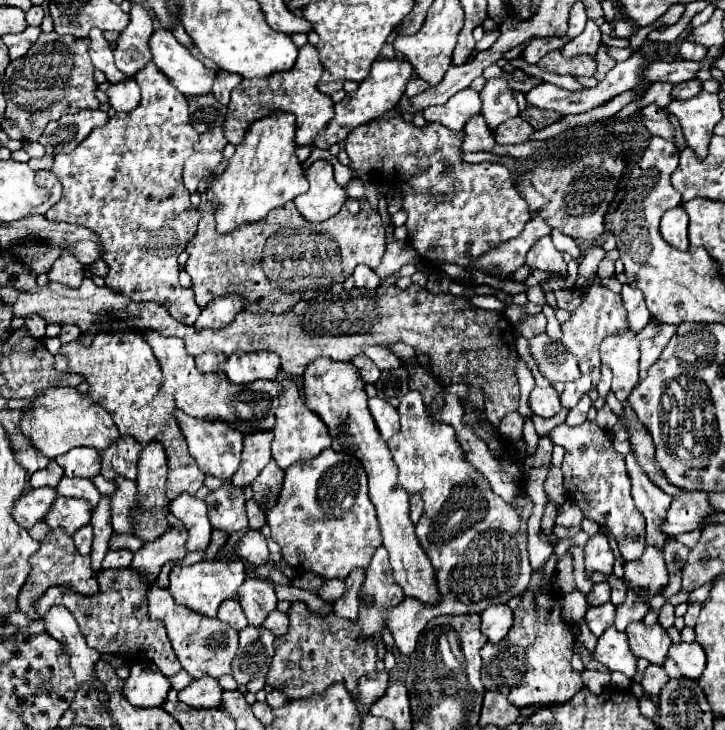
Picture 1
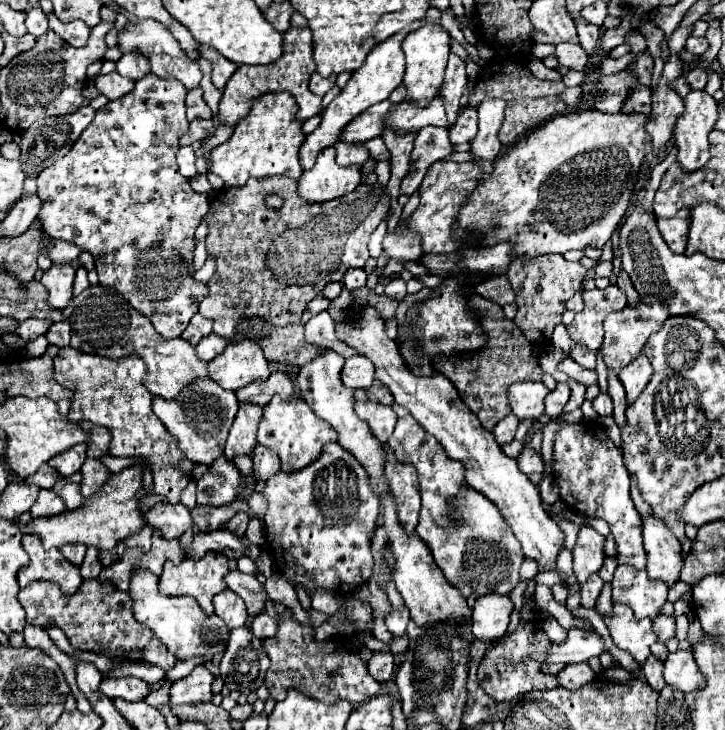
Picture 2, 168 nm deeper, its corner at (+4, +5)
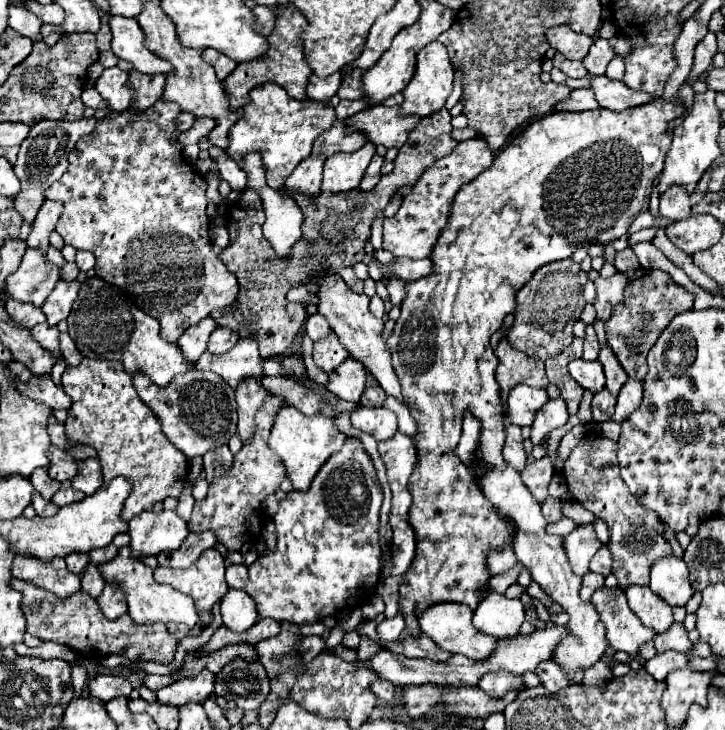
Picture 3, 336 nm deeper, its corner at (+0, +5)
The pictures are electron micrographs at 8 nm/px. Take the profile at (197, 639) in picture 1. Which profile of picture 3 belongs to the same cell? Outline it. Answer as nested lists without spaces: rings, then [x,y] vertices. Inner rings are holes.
[[[127,546],[117,552],[115,560],[109,560],[107,564],[101,564],[97,568],[103,574],[103,580],[107,584],[119,584],[119,588],[123,588],[123,592],[127,596],[127,604],[129,604],[129,616],[137,624],[147,624],[147,622],[169,624],[169,622],[175,622],[175,624],[187,624],[191,628],[191,636],[201,634],[203,628],[201,628],[201,620],[197,616],[193,598],[187,594],[181,594],[179,590],[175,590],[171,586],[157,584],[153,580],[153,570],[149,566],[145,566],[141,560],[131,558],[131,550]]]

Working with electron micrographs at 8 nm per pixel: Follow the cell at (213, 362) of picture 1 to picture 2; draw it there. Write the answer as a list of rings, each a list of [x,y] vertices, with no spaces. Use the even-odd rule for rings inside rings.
[[[209,334],[205,336],[197,346],[195,346],[195,352],[199,356],[199,360],[203,362],[209,362],[213,360],[215,356],[219,356],[219,352],[223,352],[223,348],[227,346],[227,340],[217,336],[217,334]]]

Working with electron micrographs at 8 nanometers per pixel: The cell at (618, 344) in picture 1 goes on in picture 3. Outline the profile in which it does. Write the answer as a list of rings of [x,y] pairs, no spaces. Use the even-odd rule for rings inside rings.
[[[649,270],[643,278],[627,282],[623,304],[615,304],[611,318],[605,322],[607,332],[607,344],[613,348],[617,360],[621,362],[623,370],[629,374],[629,378],[643,380],[647,374],[647,354],[659,334],[667,328],[667,324],[673,320],[673,316],[687,312],[693,308],[695,294],[687,292],[683,286],[675,284],[667,272],[661,270]]]

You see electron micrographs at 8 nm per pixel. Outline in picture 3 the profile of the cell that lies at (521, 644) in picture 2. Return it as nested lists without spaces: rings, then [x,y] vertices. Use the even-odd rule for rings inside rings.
[[[489,672],[479,680],[477,686],[491,698],[501,698],[509,690],[519,690],[523,684],[521,678],[513,676],[511,672]]]

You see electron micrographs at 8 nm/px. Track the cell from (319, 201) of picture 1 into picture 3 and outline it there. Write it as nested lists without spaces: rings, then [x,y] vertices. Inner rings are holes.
[[[371,142],[361,146],[357,152],[329,156],[323,166],[321,190],[329,190],[329,192],[355,190],[373,156],[375,156],[375,144]]]

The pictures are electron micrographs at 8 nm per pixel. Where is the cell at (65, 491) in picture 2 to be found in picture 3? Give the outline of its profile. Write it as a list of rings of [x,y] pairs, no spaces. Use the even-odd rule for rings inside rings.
[[[61,488],[55,492],[55,496],[51,498],[53,504],[57,504],[59,508],[63,506],[69,506],[69,504],[75,504],[75,502],[81,502],[85,498],[83,492],[73,492],[71,488]]]

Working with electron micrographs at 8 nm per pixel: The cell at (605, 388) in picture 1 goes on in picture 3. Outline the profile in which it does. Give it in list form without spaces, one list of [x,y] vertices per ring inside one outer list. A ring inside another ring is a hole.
[[[587,326],[587,334],[585,334],[585,352],[583,352],[583,358],[585,360],[595,360],[599,354],[599,342],[597,342],[597,336],[595,336],[595,330],[593,326]]]

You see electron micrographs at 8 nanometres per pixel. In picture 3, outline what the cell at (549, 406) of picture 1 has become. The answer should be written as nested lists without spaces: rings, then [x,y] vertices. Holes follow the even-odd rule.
[[[517,384],[507,398],[507,418],[515,426],[531,426],[537,410],[547,402],[549,402],[549,396],[543,388]]]

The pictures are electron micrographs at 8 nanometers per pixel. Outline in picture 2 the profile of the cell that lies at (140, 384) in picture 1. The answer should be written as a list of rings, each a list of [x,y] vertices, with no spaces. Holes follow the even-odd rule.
[[[61,348],[55,356],[55,380],[67,388],[73,388],[73,400],[69,410],[69,420],[89,420],[97,426],[107,426],[111,430],[111,456],[145,456],[153,466],[155,494],[165,496],[171,504],[179,502],[181,492],[191,482],[193,462],[179,452],[175,438],[163,428],[163,422],[153,414],[151,402],[153,394],[143,384],[143,374],[147,366],[139,356],[107,358],[99,354],[85,354],[77,348]]]

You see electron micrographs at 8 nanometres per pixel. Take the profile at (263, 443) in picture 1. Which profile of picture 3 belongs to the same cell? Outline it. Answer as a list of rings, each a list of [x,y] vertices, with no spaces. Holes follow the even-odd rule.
[[[243,380],[243,384],[239,384],[239,388],[235,390],[237,414],[239,414],[237,432],[241,434],[243,442],[253,436],[253,432],[255,432],[255,414],[257,414],[259,406],[263,404],[267,394],[269,392],[263,388],[263,384],[259,380]]]

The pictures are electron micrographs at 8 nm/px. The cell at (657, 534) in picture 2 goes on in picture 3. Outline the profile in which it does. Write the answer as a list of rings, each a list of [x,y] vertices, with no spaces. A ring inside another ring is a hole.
[[[667,556],[655,562],[651,568],[651,592],[663,596],[669,606],[685,606],[693,596],[689,582],[689,570],[683,558]]]

